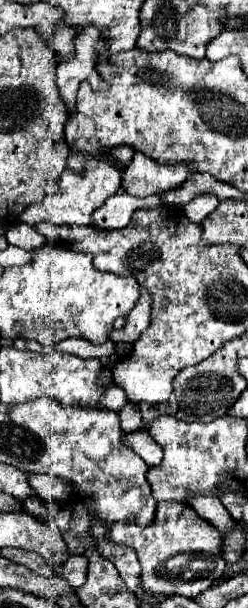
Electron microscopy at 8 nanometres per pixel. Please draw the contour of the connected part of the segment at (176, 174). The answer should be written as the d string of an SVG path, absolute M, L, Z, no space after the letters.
M134 152L134 158L130 160L122 176L122 186L128 194L144 198L150 194L164 194L168 190L176 190L190 176L192 168L188 164L164 164L148 158L146 154Z

